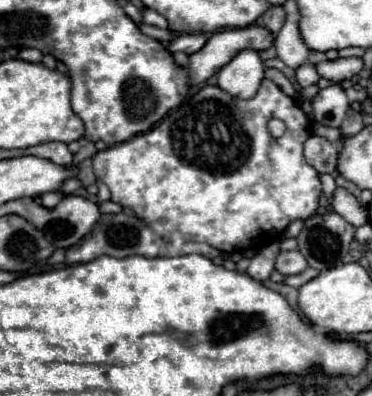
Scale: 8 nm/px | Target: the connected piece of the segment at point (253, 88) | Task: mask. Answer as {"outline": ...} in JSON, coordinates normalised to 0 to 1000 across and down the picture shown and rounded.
{"outline":[[[645,129],[586,179],[586,220],[640,250],[677,250],[710,199],[710,159],[688,129]]]}

